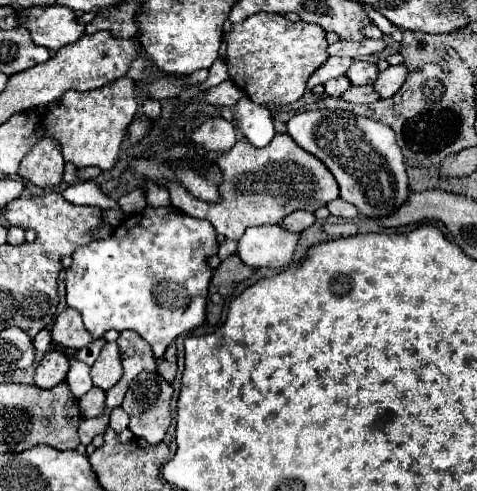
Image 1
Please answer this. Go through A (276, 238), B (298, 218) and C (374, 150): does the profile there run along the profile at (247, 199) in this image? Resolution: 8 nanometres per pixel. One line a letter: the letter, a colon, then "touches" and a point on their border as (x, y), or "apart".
A: touches (257, 226)
B: touches (296, 211)
C: touches (318, 158)

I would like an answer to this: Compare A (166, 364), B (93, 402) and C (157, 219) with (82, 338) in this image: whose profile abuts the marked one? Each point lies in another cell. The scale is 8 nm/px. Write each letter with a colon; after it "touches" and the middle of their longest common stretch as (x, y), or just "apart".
A: apart
B: apart
C: touches (82, 321)

